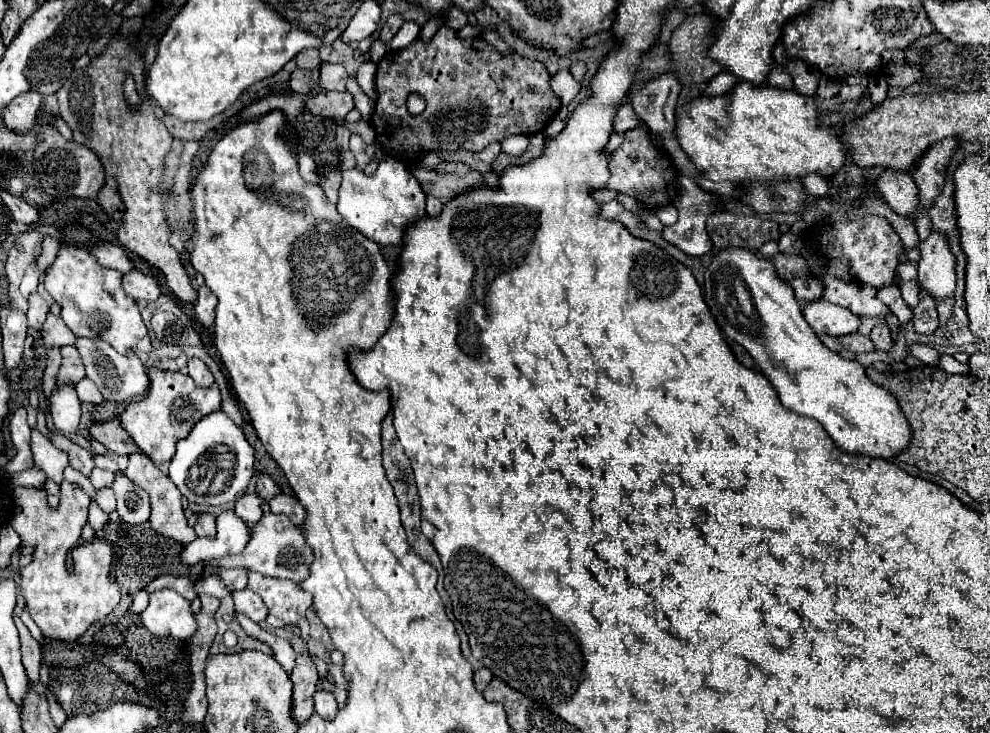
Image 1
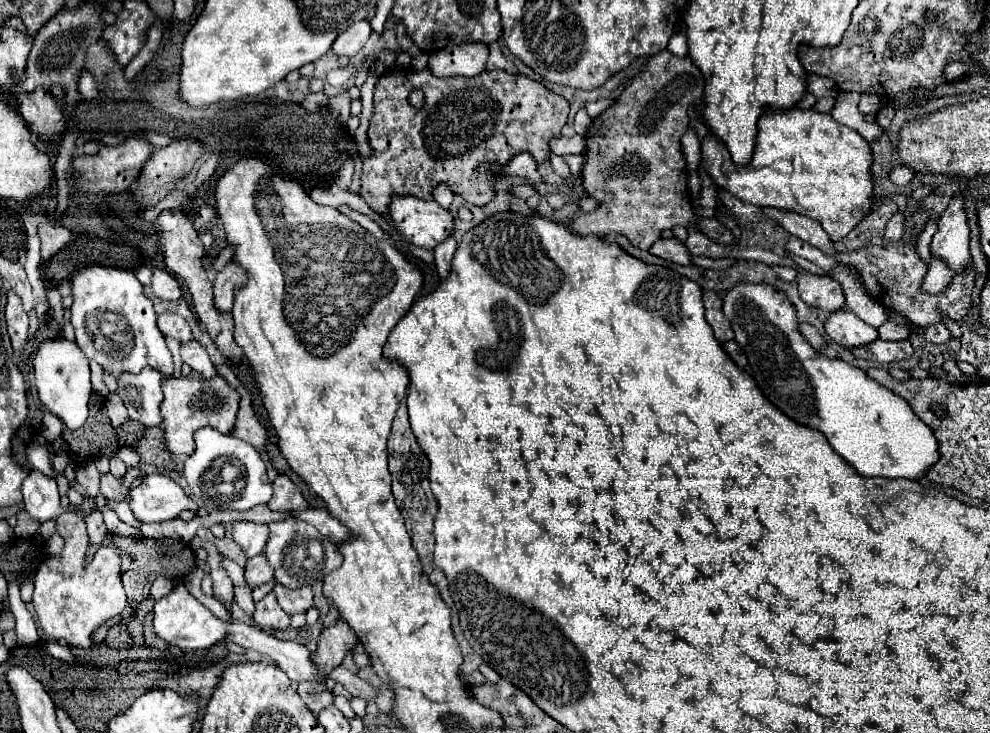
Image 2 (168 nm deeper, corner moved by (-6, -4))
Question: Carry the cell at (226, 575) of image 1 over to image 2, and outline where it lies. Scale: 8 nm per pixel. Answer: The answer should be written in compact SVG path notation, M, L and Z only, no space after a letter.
M258 554L254 558L248 560L248 566L246 566L246 580L252 588L268 582L274 578L274 572L272 572L272 566L268 564L266 556L264 554Z

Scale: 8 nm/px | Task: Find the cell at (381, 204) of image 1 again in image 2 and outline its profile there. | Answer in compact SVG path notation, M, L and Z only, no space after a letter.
M396 196L390 204L390 226L420 248L434 250L454 234L454 218L436 202Z

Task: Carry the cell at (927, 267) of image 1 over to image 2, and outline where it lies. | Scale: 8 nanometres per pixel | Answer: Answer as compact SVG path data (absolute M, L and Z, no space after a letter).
M954 196L938 220L938 232L932 238L930 250L932 254L940 256L952 268L952 272L960 272L972 260L968 240L970 228L964 212L964 198Z

